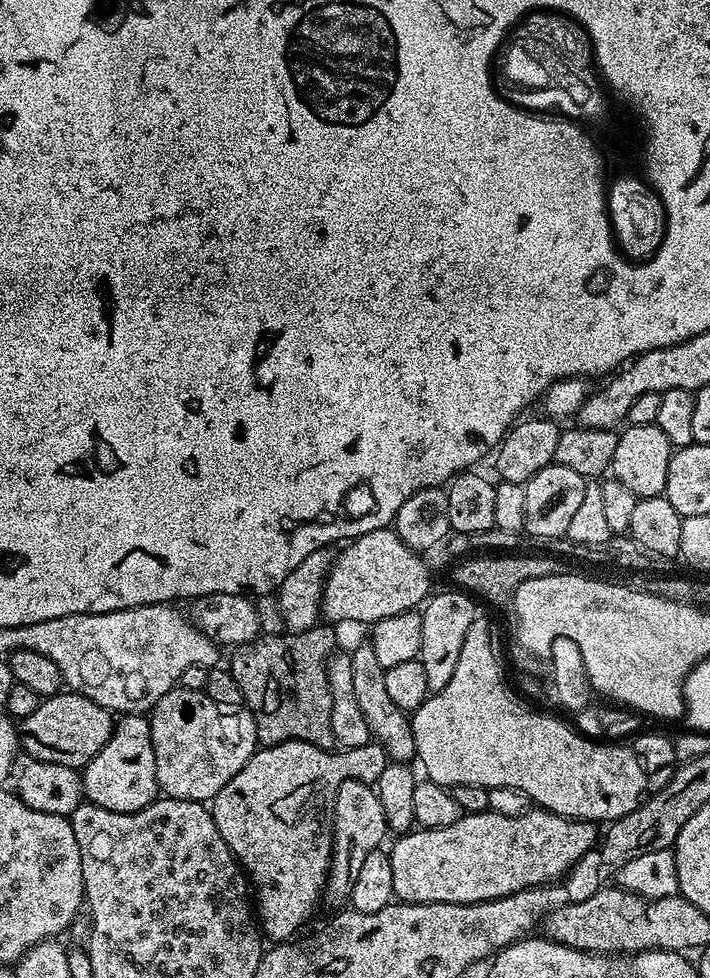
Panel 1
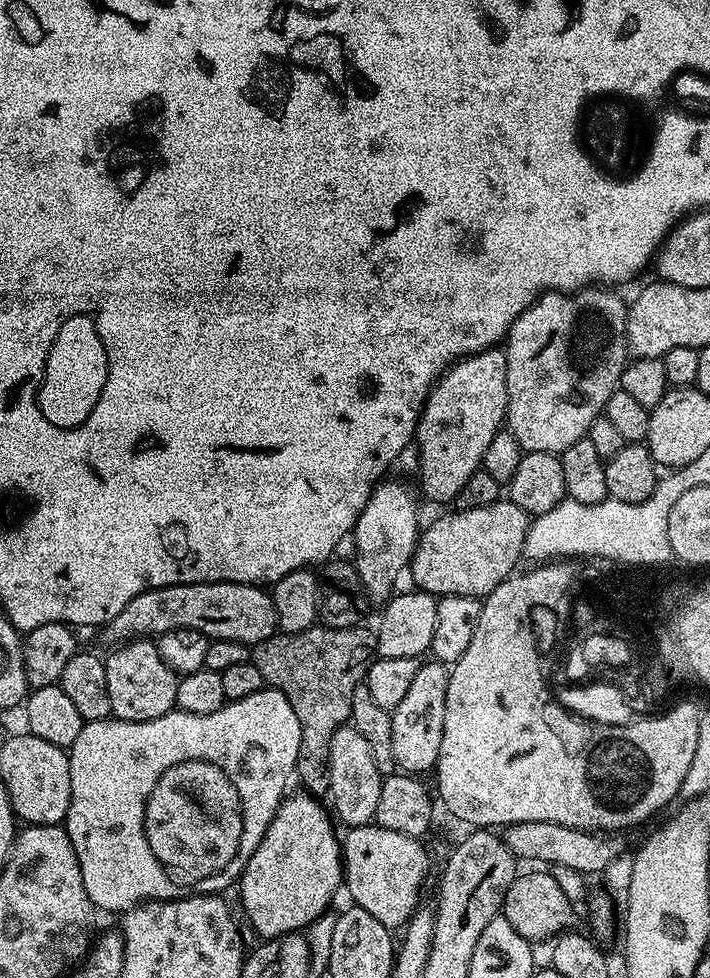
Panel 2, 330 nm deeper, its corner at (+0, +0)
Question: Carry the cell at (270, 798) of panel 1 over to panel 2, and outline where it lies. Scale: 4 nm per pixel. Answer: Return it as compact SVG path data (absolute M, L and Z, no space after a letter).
M306 792L285 797L276 811L270 826L263 835L254 854L248 859L244 872L240 875L238 889L246 910L246 916L260 936L272 939L286 933L303 931L331 907L331 900L343 885L343 847L338 832L332 826L329 811L320 806L321 801Z

